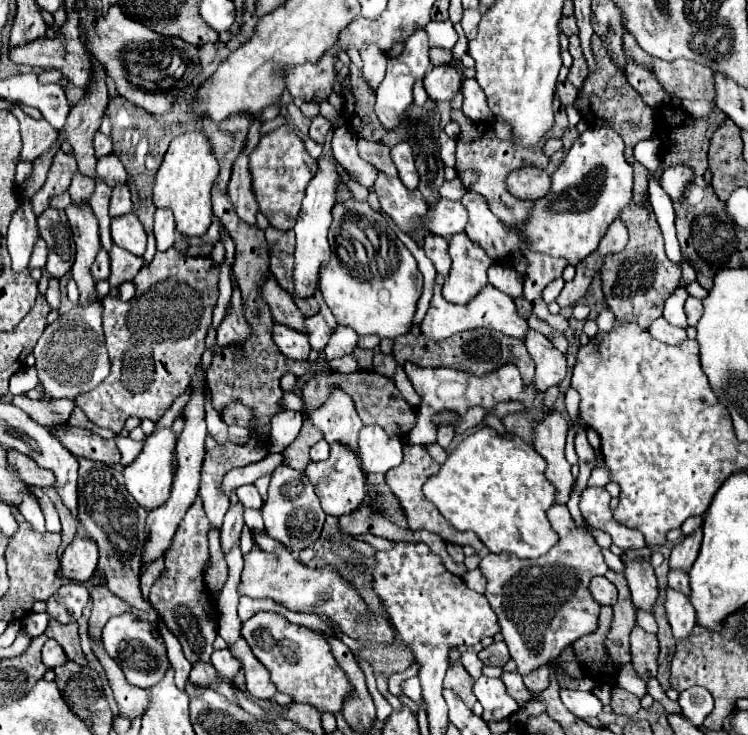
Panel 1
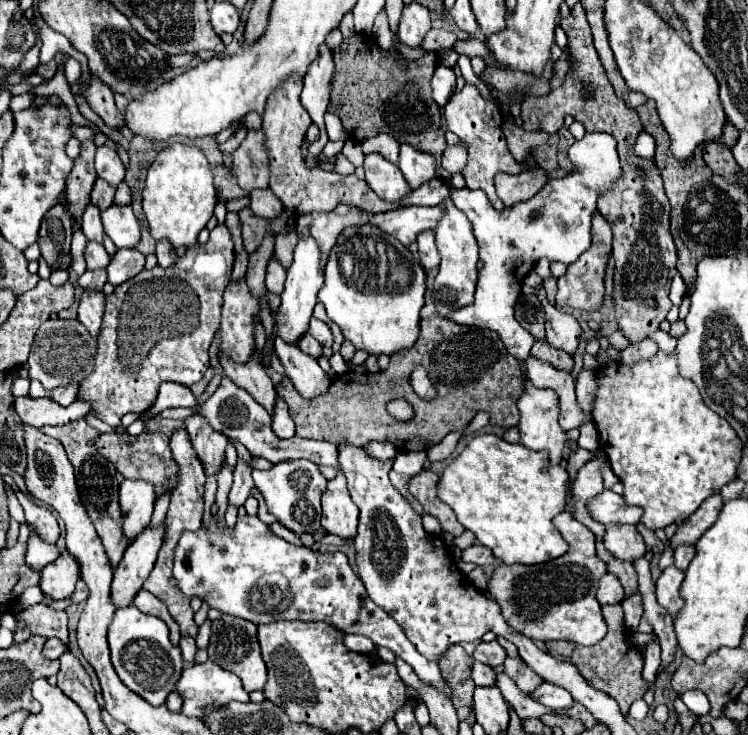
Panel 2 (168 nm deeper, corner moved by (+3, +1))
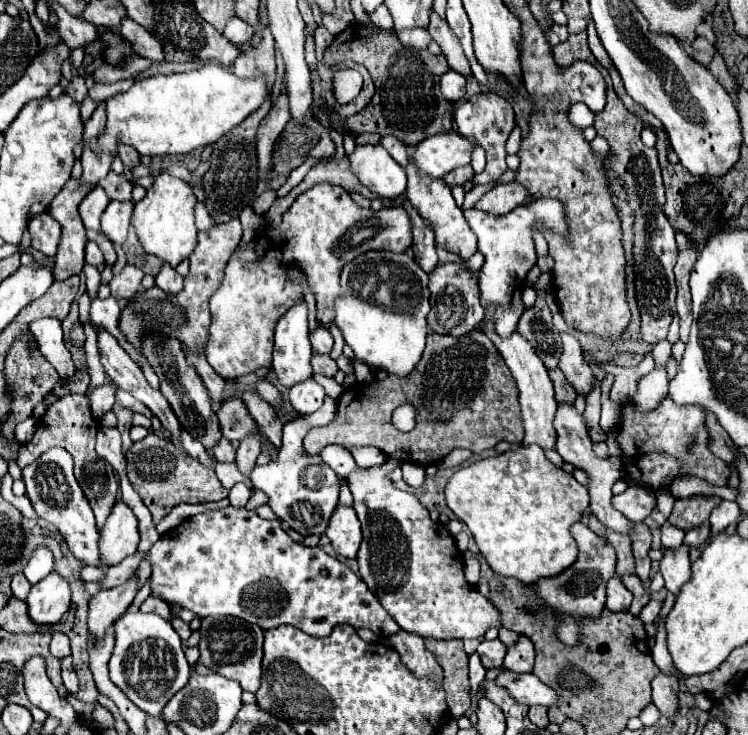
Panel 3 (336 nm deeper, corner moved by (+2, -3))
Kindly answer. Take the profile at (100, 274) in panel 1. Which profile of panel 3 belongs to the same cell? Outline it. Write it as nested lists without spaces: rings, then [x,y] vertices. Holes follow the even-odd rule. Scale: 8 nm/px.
[[[89,241],[87,247],[85,247],[85,263],[93,265],[93,267],[99,267],[103,261],[105,261],[105,259],[103,259],[99,247],[97,247],[93,241]]]

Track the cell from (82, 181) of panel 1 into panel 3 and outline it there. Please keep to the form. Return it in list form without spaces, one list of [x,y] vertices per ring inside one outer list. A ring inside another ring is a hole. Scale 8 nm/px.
[[[87,229],[87,237],[93,239],[93,241],[99,245],[99,249],[101,249],[101,253],[105,255],[105,261],[107,261],[109,265],[113,265],[113,263],[117,261],[117,255],[115,255],[115,249],[113,249],[113,243],[111,243],[103,233],[93,231],[93,229]]]

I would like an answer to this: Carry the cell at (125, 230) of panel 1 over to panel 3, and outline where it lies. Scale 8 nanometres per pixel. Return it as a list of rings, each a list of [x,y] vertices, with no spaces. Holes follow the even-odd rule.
[[[111,201],[101,215],[101,231],[113,241],[123,245],[127,241],[127,231],[131,225],[133,203],[131,201]]]

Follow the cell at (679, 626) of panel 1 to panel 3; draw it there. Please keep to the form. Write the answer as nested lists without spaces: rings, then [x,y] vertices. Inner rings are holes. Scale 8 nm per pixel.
[[[681,545],[673,551],[667,551],[661,559],[661,575],[665,579],[665,589],[673,595],[679,595],[681,587],[691,579],[691,561],[687,547]]]

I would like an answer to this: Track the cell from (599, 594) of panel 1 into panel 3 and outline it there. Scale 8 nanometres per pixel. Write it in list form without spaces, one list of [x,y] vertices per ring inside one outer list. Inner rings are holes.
[[[615,575],[607,583],[607,609],[611,611],[627,611],[631,603],[631,593],[625,589],[621,579]]]

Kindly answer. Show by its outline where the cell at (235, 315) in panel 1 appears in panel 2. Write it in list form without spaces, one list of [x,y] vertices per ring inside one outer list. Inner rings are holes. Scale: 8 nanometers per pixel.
[[[256,353],[250,357],[248,363],[240,365],[234,363],[232,359],[220,359],[220,365],[224,369],[224,375],[230,377],[238,387],[246,389],[260,405],[264,405],[264,409],[274,415],[274,405],[276,405],[276,391],[274,385],[270,381],[270,377],[266,375],[262,363],[258,361]]]

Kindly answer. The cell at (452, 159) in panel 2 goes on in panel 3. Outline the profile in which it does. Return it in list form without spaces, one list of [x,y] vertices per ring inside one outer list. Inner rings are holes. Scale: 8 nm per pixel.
[[[463,165],[463,167],[455,167],[453,171],[449,171],[443,181],[445,181],[447,185],[463,185],[463,183],[469,181],[471,177],[473,177],[471,165]]]

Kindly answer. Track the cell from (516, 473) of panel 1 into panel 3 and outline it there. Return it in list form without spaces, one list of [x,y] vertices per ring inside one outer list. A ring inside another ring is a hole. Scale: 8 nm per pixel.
[[[515,445],[501,455],[479,459],[469,467],[455,471],[445,487],[445,499],[457,519],[469,527],[479,551],[499,575],[515,577],[529,585],[533,579],[557,575],[557,571],[563,571],[577,559],[577,543],[571,537],[569,527],[579,521],[581,513],[589,507],[587,487],[579,485],[575,477],[561,467],[555,467],[539,445]]]

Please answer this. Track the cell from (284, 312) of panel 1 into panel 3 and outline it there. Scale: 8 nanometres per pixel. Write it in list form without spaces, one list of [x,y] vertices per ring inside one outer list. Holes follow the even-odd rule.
[[[315,353],[311,357],[311,367],[313,373],[323,373],[327,377],[333,377],[337,373],[337,363],[329,355],[321,355],[321,353]]]

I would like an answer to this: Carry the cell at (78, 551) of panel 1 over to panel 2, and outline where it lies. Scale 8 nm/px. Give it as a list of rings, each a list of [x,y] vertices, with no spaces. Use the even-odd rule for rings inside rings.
[[[62,553],[54,563],[46,565],[40,571],[40,589],[42,593],[52,599],[66,599],[72,595],[76,581],[80,579],[80,567],[70,553]]]

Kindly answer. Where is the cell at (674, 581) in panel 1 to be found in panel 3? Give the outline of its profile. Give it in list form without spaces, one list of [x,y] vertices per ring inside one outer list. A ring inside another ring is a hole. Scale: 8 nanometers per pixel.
[[[703,523],[701,527],[695,527],[693,531],[687,531],[683,543],[685,543],[689,549],[699,549],[699,547],[709,539],[709,533],[711,533],[709,523]]]

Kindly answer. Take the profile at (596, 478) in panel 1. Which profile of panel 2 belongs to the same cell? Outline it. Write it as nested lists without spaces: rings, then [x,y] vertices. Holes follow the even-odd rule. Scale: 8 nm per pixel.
[[[604,453],[596,455],[596,459],[592,459],[590,463],[586,463],[584,467],[578,469],[578,473],[572,481],[572,499],[568,503],[568,511],[574,515],[574,519],[580,521],[582,525],[586,525],[598,539],[604,537],[604,525],[596,523],[596,519],[592,519],[592,515],[588,515],[588,501],[594,499],[600,491],[604,491],[602,475],[600,475],[602,463],[606,463]]]

